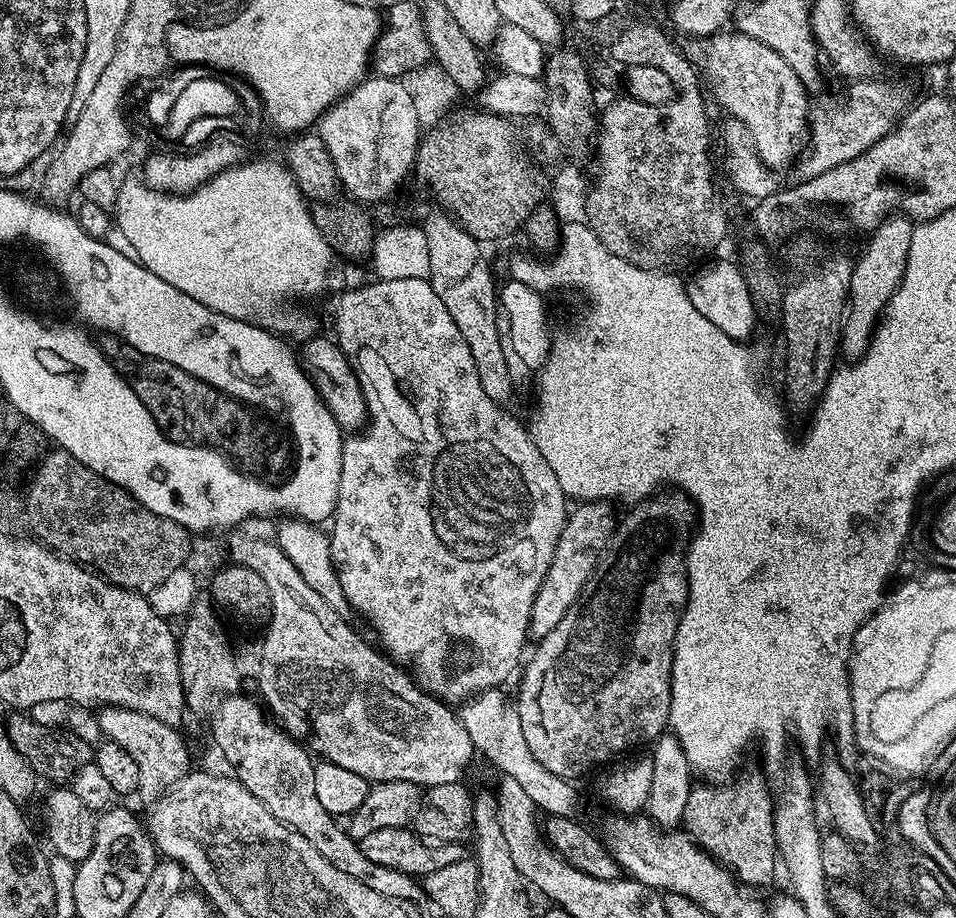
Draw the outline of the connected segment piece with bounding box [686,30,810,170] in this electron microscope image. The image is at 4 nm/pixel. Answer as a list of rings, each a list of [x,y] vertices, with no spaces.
[[[721,30],[714,36],[701,36],[687,41],[686,55],[712,87],[716,100],[727,115],[740,119],[749,130],[754,151],[771,170],[784,168],[800,156],[810,135],[810,93],[804,83],[786,66],[786,58],[774,54],[745,32]]]

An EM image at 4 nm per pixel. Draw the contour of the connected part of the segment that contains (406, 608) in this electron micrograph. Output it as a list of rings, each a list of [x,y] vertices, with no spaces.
[[[376,278],[373,281],[373,284],[364,284],[361,288],[342,293],[336,300],[334,339],[352,363],[368,404],[370,419],[366,430],[349,435],[344,441],[336,511],[330,517],[333,568],[349,609],[368,619],[369,626],[380,639],[379,647],[395,663],[409,669],[416,668],[415,679],[428,695],[456,706],[479,696],[481,692],[499,689],[500,683],[515,670],[516,663],[517,668],[521,663],[520,647],[528,636],[531,606],[547,576],[551,555],[570,508],[564,505],[566,497],[562,486],[558,486],[554,470],[550,470],[546,458],[542,458],[538,446],[534,446],[527,427],[519,424],[510,413],[503,412],[500,409],[503,407],[492,400],[486,390],[482,390],[478,370],[474,370],[474,358],[470,358],[470,346],[466,346],[466,338],[462,338],[458,326],[454,326],[454,318],[450,318],[450,310],[446,310],[442,298],[434,294],[432,283],[422,278]]]

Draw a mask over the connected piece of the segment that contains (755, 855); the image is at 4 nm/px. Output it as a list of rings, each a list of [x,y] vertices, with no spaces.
[[[742,772],[731,782],[697,783],[690,790],[690,798],[686,798],[682,828],[704,851],[731,870],[741,885],[768,884],[778,870],[772,821],[774,800],[768,797],[768,784],[762,773]]]

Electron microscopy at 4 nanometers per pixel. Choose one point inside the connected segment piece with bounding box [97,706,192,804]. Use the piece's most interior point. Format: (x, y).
(161, 754)

